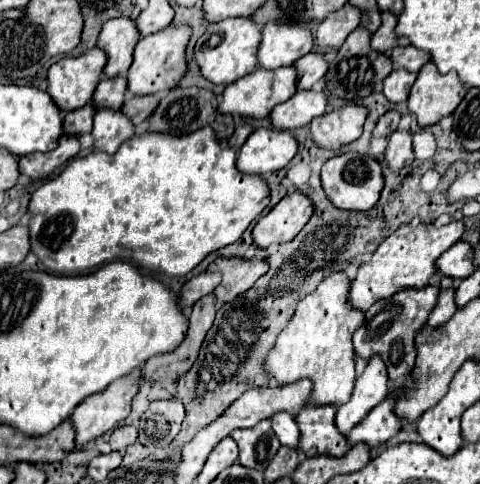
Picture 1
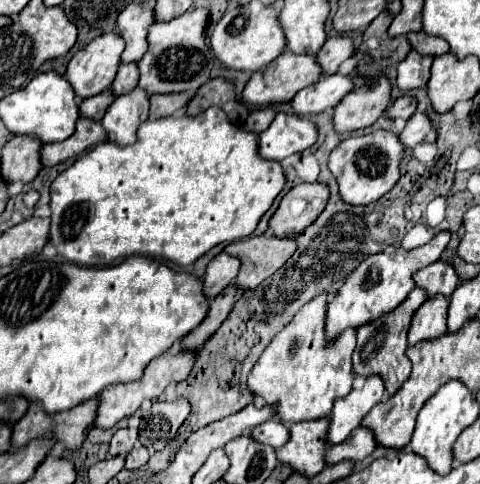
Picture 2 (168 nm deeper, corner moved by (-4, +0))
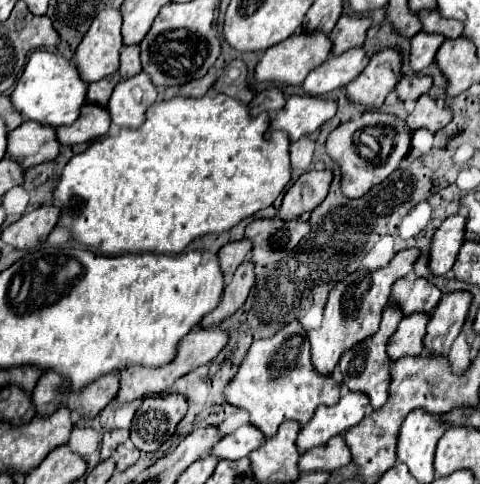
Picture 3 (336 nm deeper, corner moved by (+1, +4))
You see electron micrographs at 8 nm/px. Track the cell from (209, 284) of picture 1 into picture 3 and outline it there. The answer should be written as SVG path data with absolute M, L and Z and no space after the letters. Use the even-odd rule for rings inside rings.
M241 239L241 241L233 241L227 243L221 251L219 251L219 259L221 259L221 269L223 273L229 277L229 273L235 273L235 269L243 263L245 255L251 251L253 243L249 239Z

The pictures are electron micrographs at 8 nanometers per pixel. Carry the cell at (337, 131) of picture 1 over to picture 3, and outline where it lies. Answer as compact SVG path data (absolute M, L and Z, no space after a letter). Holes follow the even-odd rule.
M381 49L369 65L347 85L347 97L367 107L381 107L389 91L401 79L401 53L399 49Z

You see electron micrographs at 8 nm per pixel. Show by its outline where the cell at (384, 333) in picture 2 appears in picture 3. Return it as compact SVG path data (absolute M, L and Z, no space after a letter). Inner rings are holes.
M387 305L383 311L383 317L381 317L379 331L371 339L365 339L363 343L359 343L359 347L353 347L351 351L347 351L347 355L343 355L343 359L339 361L339 371L343 375L343 383L349 387L349 391L365 393L369 397L373 409L383 407L383 403L387 401L387 387L389 387L389 379L391 379L389 377L391 363L387 359L385 347L389 343L389 337L395 333L401 319L403 319L401 311L393 305Z

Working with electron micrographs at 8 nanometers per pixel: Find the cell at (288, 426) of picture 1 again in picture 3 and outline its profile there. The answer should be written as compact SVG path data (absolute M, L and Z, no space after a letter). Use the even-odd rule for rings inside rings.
M247 423L247 425L239 427L235 433L219 439L219 443L213 445L211 455L217 457L219 461L223 461L223 459L237 461L241 457L247 457L261 443L265 443L263 435L259 431L255 431L255 427L249 427L249 423Z

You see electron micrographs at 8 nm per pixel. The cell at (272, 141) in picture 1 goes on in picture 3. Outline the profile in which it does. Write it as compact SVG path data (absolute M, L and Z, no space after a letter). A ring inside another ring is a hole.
M293 95L281 111L271 119L271 129L285 131L291 141L315 133L337 111L335 99L321 99L311 95Z

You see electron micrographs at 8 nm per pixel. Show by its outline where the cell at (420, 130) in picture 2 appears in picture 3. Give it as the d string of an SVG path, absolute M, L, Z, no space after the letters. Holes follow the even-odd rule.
M421 95L413 113L407 117L407 125L411 129L427 127L431 133L443 129L453 119L453 111L449 107L437 107L437 101L429 95Z

